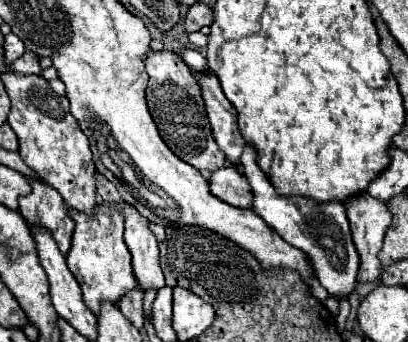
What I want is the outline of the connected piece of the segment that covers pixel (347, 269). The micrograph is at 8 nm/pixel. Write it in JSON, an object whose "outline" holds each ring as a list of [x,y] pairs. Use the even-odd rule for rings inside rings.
{"outline":[[[245,148],[241,156],[243,174],[249,180],[251,192],[255,196],[253,200],[253,212],[257,212],[287,244],[295,246],[297,250],[305,252],[305,256],[311,262],[313,274],[317,280],[327,288],[327,292],[337,298],[349,298],[349,294],[355,290],[355,276],[359,272],[359,256],[355,252],[355,244],[351,240],[349,222],[345,216],[343,204],[311,204],[311,200],[303,200],[301,196],[279,196],[275,188],[271,188],[271,182],[267,176],[259,172],[259,166],[255,164],[255,150]]]}

